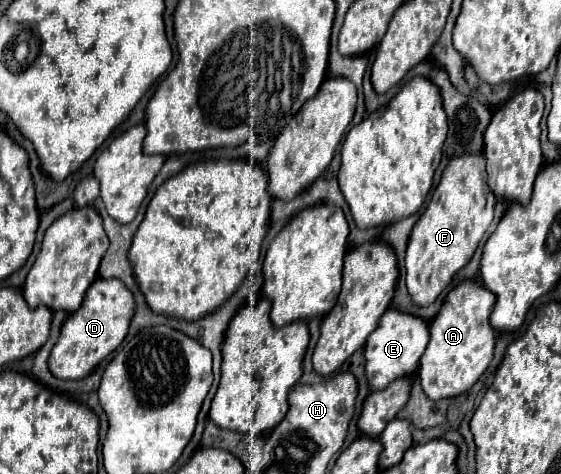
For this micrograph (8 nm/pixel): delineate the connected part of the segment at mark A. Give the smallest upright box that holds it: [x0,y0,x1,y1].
[418,281,496,401]

